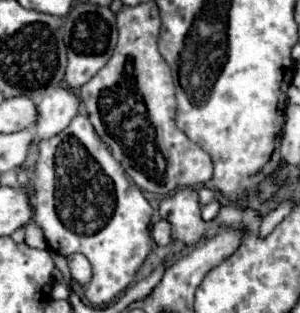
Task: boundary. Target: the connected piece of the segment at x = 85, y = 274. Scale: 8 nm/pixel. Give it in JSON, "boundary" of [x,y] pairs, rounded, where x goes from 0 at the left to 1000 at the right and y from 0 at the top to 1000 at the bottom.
{"boundary":[[[243,808],[223,821],[223,840],[230,840],[230,872],[237,872],[237,891],[257,898],[263,911],[290,911],[297,904],[297,885],[310,879],[303,872],[303,847],[290,834],[283,815],[270,808]]]}

